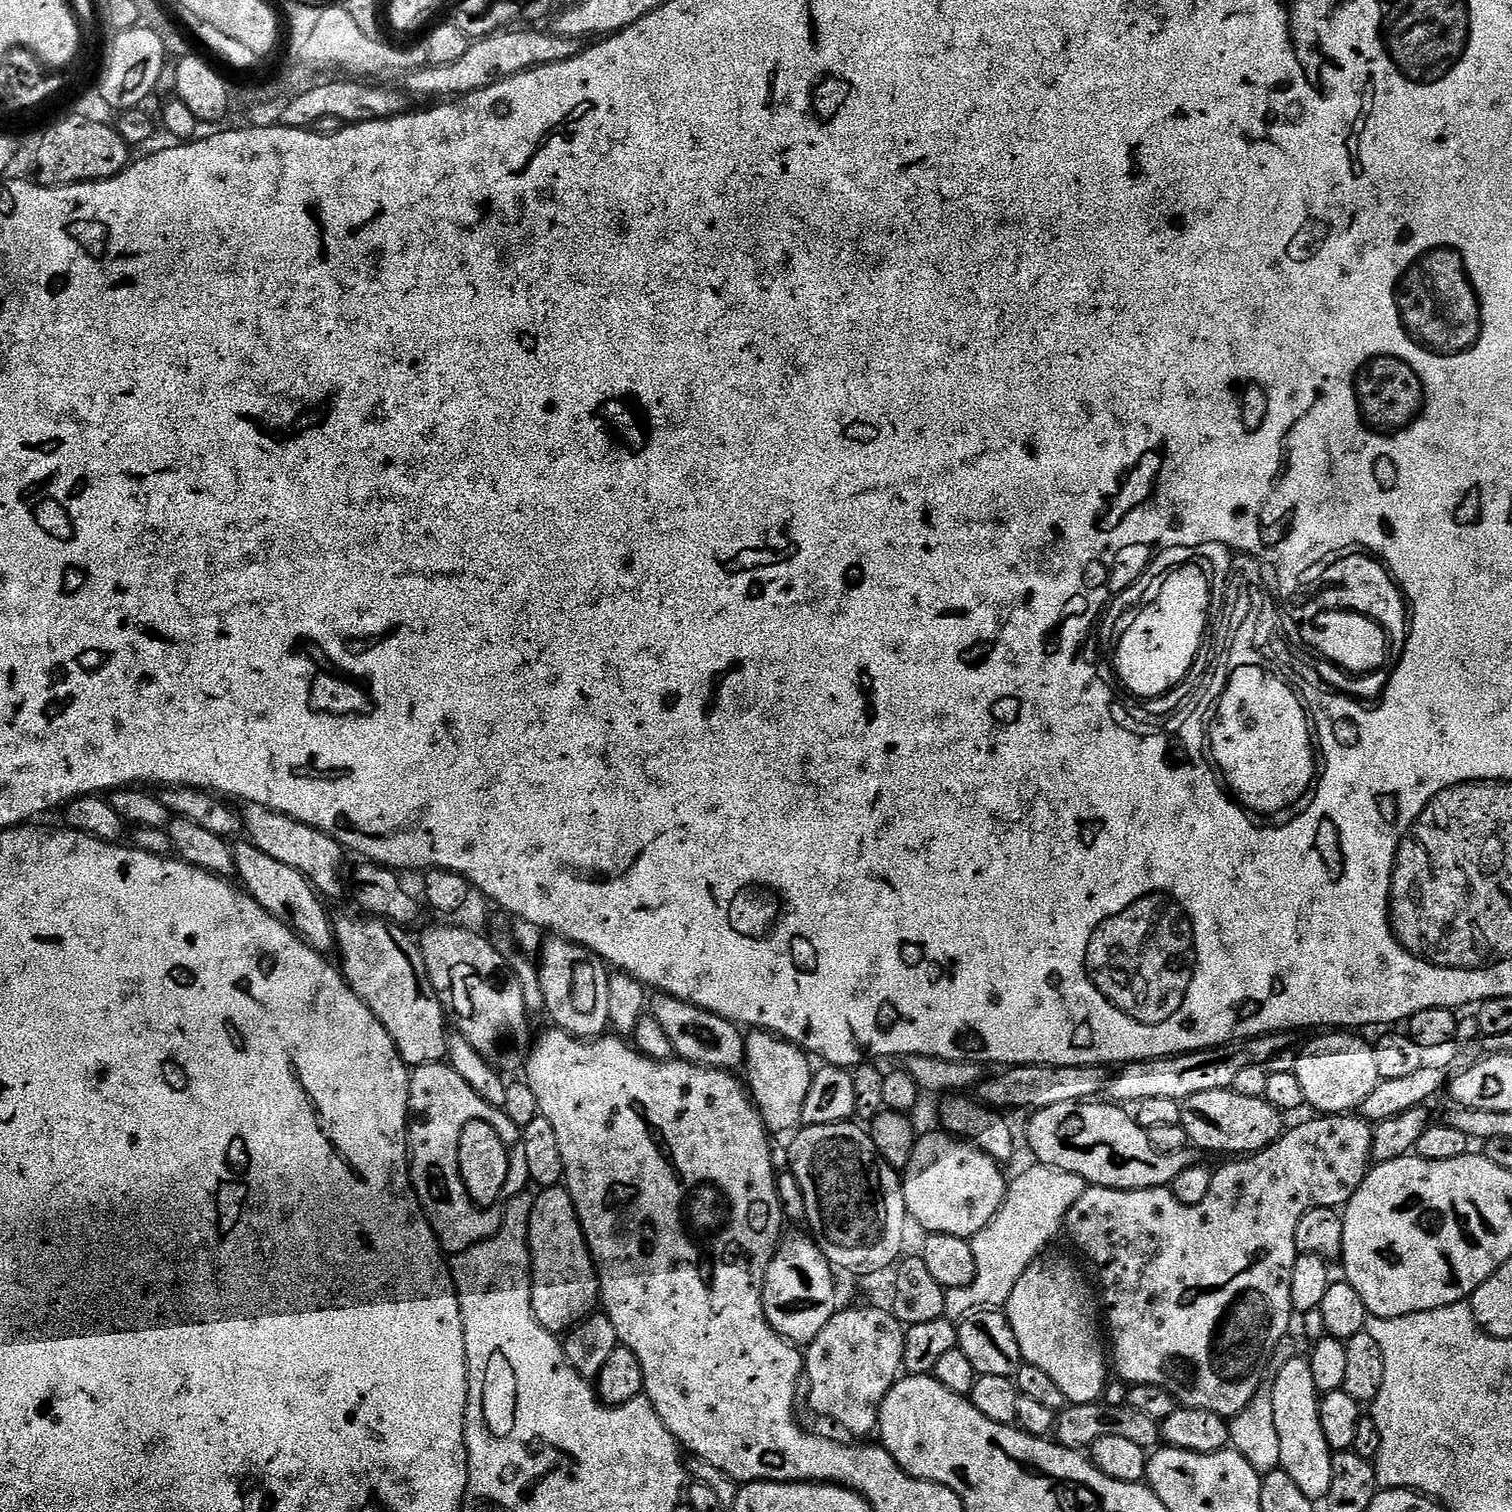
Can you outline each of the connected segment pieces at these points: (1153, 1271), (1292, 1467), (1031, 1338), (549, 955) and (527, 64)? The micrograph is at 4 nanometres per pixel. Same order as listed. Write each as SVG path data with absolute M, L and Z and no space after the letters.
M1320 1114L1316 1120L1308 1120L1297 1128L1289 1127L1280 1139L1272 1143L1271 1148L1263 1148L1260 1152L1247 1158L1236 1158L1233 1164L1225 1168L1216 1168L1212 1173L1210 1194L1200 1204L1186 1206L1174 1198L1167 1187L1136 1188L1132 1192L1121 1192L1118 1188L1097 1188L1089 1186L1074 1202L1068 1212L1066 1236L1076 1243L1076 1248L1100 1271L1100 1288L1102 1304L1106 1309L1106 1328L1112 1331L1110 1336L1110 1360L1121 1381L1129 1386L1145 1384L1165 1388L1171 1396L1176 1397L1177 1405L1202 1410L1210 1414L1218 1414L1225 1418L1235 1418L1247 1410L1251 1402L1265 1387L1264 1375L1268 1372L1268 1363L1273 1363L1276 1347L1282 1338L1289 1335L1294 1319L1292 1298L1290 1294L1290 1278L1294 1274L1294 1262L1297 1258L1296 1231L1298 1222L1310 1210L1315 1208L1339 1209L1348 1203L1348 1199L1362 1186L1368 1177L1368 1169L1373 1167L1372 1142L1373 1125L1356 1114Z
M1297 1356L1285 1361L1270 1386L1274 1407L1276 1441L1281 1471L1286 1472L1313 1503L1325 1501L1333 1481L1334 1452L1323 1430L1320 1414L1320 1393L1307 1357Z
M1041 1258L1026 1270L1026 1274L1022 1274L1022 1278L1018 1278L1018 1286L1014 1286L1014 1294L1010 1294L1006 1305L1006 1315L1014 1330L1014 1338L1018 1338L1024 1363L1038 1366L1038 1370L1050 1374L1069 1405L1097 1403L1105 1395L1110 1383L1106 1340L1100 1337L1102 1308L1094 1288L1093 1292L1084 1281L1083 1274L1070 1261Z
M548 938L538 959L544 1012L555 1027L577 1038L600 1038L609 1031L608 977L609 969L603 960L592 955L580 944Z
M501 30L493 35L485 36L482 40L472 42L466 54L449 65L428 64L422 68L413 68L403 77L403 91L409 97L440 96L436 98L463 97L480 88L488 88L500 80L510 78L519 72L525 72L538 66L557 64L563 60L574 58L581 50L582 44L575 36L546 36L540 30Z

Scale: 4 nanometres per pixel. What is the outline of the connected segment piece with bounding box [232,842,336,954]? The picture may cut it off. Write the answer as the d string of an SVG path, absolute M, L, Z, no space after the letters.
M250 842L237 843L233 847L232 854L236 867L235 873L238 877L240 876L239 883L243 891L252 896L254 902L262 906L262 910L266 910L271 916L281 920L301 940L305 940L315 952L328 954L333 951L336 943L333 917L328 917L328 912L324 909L325 901L313 888L308 877L270 858L270 854L262 854L262 850L258 850Z

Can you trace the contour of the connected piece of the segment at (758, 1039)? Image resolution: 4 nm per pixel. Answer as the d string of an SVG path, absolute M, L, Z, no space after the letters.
M756 1030L745 1039L743 1067L748 1068L746 1088L769 1133L791 1133L801 1123L806 1094L814 1075L811 1062L805 1049L771 1032Z

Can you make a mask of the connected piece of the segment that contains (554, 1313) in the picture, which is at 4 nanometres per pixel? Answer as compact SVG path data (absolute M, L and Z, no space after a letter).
M567 1187L546 1188L535 1193L528 1215L528 1251L532 1257L534 1318L546 1331L567 1333L597 1311L600 1278Z

